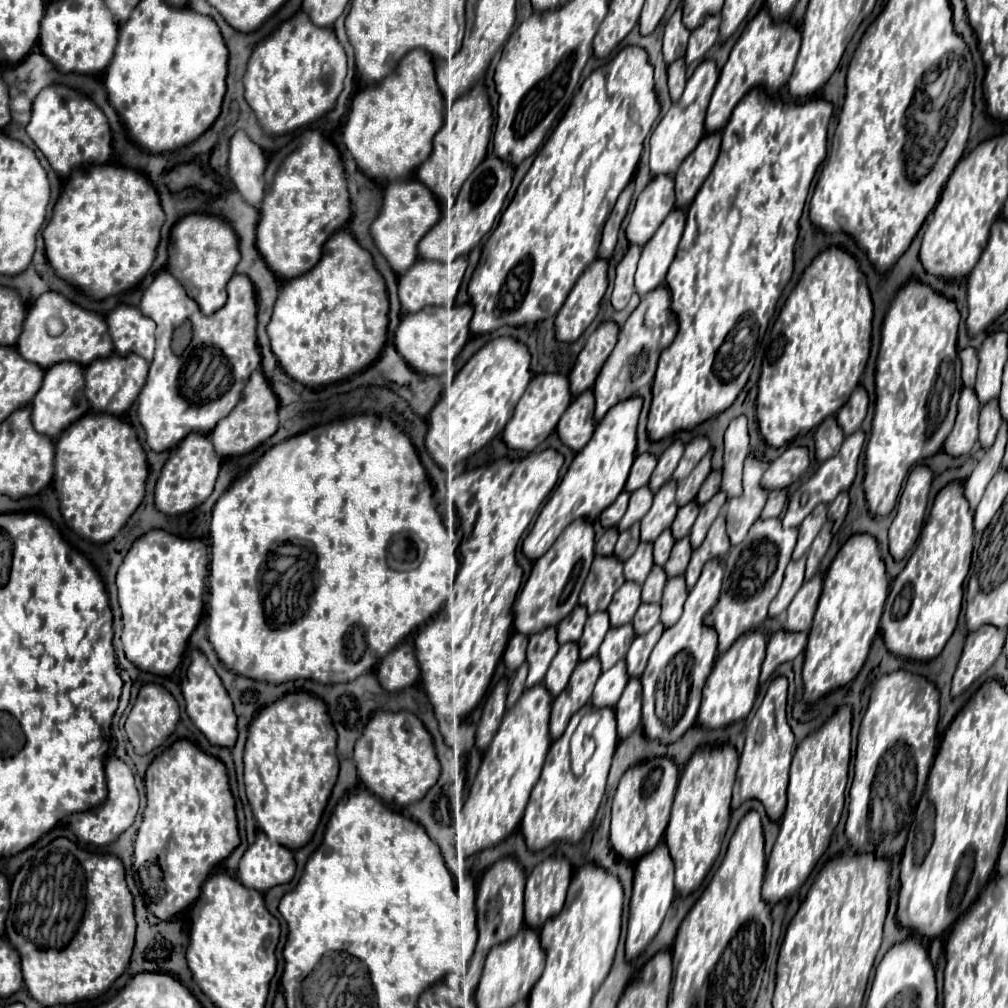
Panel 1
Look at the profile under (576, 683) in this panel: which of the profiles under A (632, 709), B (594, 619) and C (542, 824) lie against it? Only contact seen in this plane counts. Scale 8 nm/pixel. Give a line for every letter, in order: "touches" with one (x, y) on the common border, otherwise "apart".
A: apart
B: touches (588, 657)
C: touches (569, 720)

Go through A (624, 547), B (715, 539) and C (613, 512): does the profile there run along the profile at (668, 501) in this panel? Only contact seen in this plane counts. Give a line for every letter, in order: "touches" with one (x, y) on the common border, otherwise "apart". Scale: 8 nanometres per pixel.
A: touches (639, 531)
B: apart
C: apart

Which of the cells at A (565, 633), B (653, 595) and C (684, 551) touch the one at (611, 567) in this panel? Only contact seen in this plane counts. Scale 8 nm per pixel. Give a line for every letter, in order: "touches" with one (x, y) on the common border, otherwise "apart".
A: touches (585, 608)
B: apart
C: apart

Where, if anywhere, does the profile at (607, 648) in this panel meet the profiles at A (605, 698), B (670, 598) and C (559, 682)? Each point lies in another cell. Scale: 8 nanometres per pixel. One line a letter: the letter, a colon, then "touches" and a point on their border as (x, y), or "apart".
A: touches (613, 664)
B: apart
C: apart

